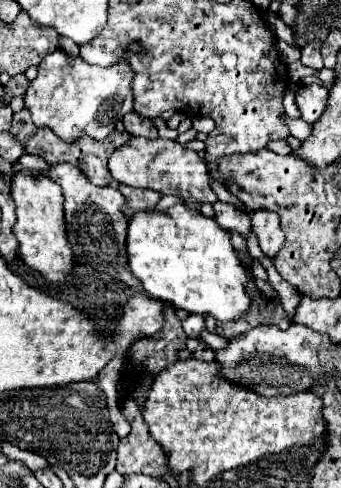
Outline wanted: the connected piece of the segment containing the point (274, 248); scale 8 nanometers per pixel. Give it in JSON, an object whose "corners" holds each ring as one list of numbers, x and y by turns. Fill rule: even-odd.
{"corners":[[254,211,252,227,258,235,260,249,268,259,274,259,280,247,284,245,284,231,280,229,280,219,270,211]]}

